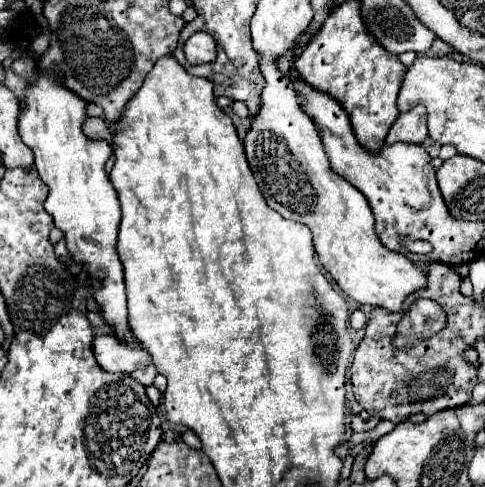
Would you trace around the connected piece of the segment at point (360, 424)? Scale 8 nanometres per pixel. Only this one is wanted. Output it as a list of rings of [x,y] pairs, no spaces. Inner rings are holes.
[[[354,417],[354,419],[352,419],[352,431],[370,431],[370,429],[374,429],[378,423],[380,423],[378,417],[370,417],[368,421],[362,421],[360,417]]]

